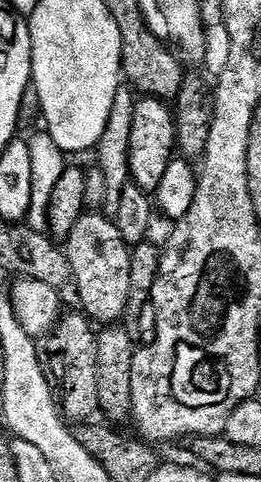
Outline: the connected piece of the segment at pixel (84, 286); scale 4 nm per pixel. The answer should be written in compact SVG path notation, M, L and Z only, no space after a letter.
M84 212L73 227L73 235L65 243L71 264L73 289L79 292L82 312L92 322L115 323L123 316L129 303L129 263L132 246L121 240L121 231L102 212Z

